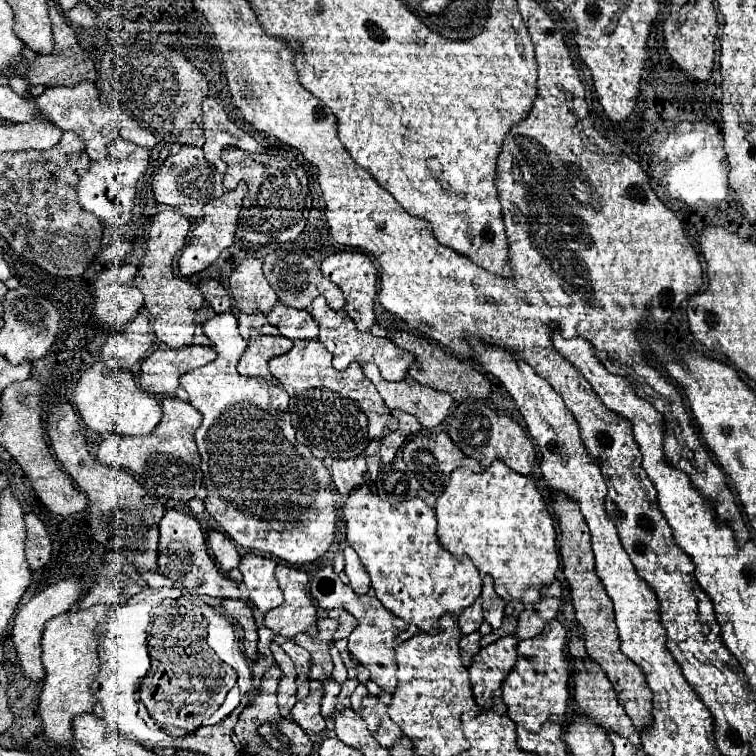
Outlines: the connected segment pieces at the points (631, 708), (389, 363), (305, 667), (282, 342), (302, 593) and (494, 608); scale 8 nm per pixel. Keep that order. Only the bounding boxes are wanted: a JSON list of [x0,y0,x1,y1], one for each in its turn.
[[549,489,651,731],[311,297,413,381],[283,641,311,699],[237,333,293,381],[265,565,317,639],[481,575,505,629]]

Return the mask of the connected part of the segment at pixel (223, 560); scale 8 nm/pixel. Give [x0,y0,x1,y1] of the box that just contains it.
[207,531,241,571]

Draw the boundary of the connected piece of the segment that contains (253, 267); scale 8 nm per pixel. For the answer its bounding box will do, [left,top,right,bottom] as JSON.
[229,257,277,313]

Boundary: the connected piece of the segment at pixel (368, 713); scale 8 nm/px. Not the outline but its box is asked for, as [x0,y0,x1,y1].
[359,695,403,749]

